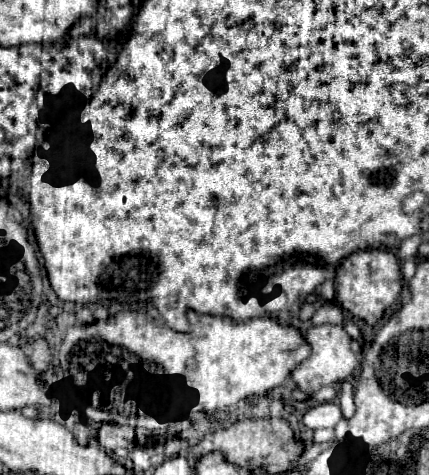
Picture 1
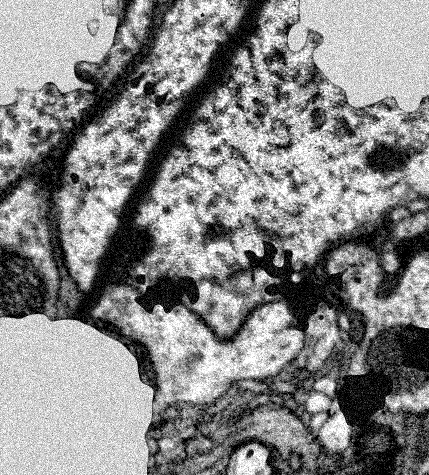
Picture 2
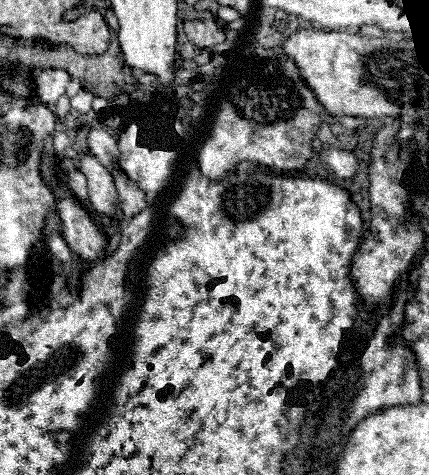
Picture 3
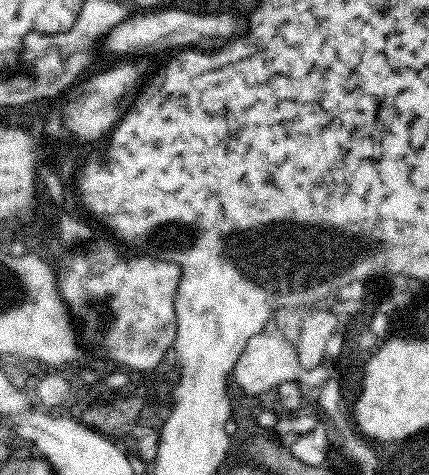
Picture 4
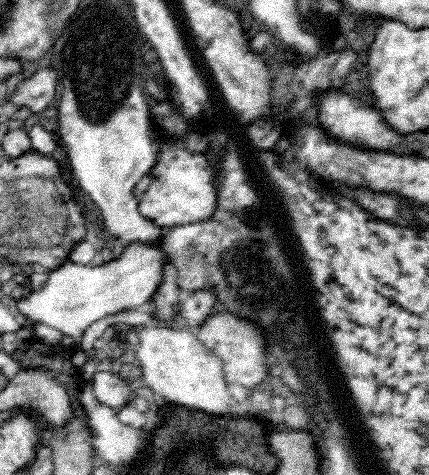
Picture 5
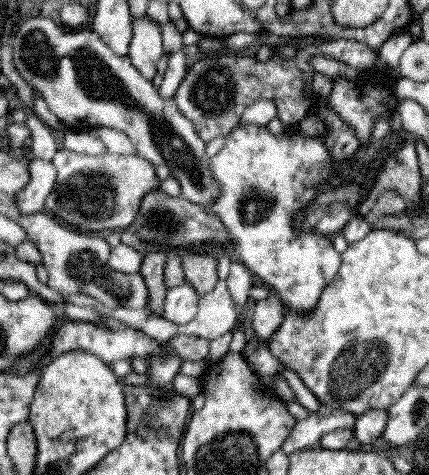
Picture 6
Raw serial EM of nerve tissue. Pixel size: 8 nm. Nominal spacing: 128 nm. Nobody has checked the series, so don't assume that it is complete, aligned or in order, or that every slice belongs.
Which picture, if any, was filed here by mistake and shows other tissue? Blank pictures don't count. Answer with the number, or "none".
6

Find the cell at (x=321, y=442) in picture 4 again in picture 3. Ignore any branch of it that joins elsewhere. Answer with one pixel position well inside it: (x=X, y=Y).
(x=49, y=83)

